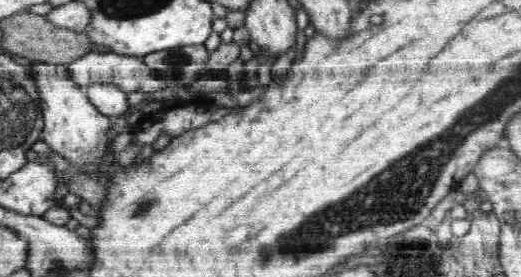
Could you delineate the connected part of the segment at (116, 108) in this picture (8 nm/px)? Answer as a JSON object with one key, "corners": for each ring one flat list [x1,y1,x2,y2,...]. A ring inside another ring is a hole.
{"corners":[[103,83,90,84,86,88,91,104,105,116,121,116,128,110,127,93,118,86]]}

